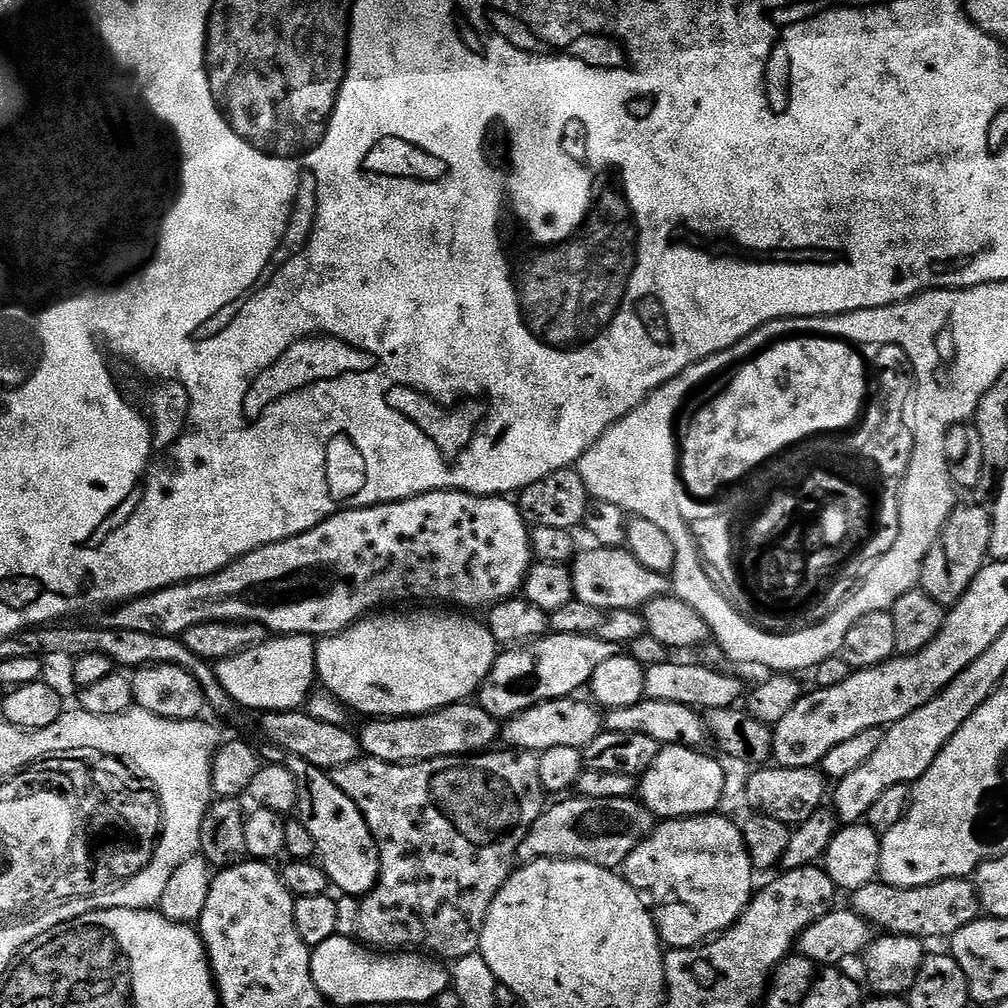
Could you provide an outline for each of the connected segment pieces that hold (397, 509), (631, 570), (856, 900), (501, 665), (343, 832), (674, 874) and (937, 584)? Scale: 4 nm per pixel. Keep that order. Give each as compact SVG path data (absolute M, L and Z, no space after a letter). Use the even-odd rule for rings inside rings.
M441 490L427 492L421 496L415 496L409 500L396 500L392 504L376 504L373 508L349 508L347 512L337 512L329 520L322 521L318 527L308 532L298 534L289 540L279 540L277 544L266 544L262 548L256 548L250 554L246 554L241 560L236 560L230 566L226 566L220 572L212 576L203 576L197 580L187 580L185 584L175 584L169 588L163 588L157 592L151 592L145 596L139 596L137 600L130 600L111 609L112 617L106 620L107 627L118 630L139 630L142 634L158 634L159 636L183 637L190 626L209 624L212 620L226 620L229 622L243 622L249 620L255 624L266 626L269 633L283 634L286 636L310 636L323 638L333 636L344 628L349 628L356 621L365 619L373 610L380 610L383 604L396 606L399 600L441 600L441 605L457 604L457 609L472 610L468 608L481 608L487 610L493 604L500 604L503 600L513 599L523 589L524 580L528 577L528 570L534 563L532 555L532 537L529 525L519 507L512 504L508 498L500 496L471 496L468 492L454 492Z
M591 546L577 551L571 561L572 591L575 599L586 602L586 606L594 606L601 610L640 610L654 598L669 595L670 580L665 573L646 570L628 552L627 547L605 548Z
M971 879L939 880L930 886L899 888L883 882L867 884L851 893L850 907L873 929L890 936L913 936L925 942L951 938L981 911L976 885Z
M557 632L528 644L509 647L497 655L490 674L480 685L478 703L498 722L507 722L536 704L571 697L574 690L591 681L594 670L598 670L606 658L614 658L621 652L621 645L606 642L598 634L579 636Z
M268 746L265 749L262 756L267 763L284 763L290 774L294 774L294 782L298 786L295 815L302 826L306 826L310 838L314 838L315 859L328 876L329 885L345 896L367 897L380 880L380 851L370 826L366 826L362 810L358 810L358 806L354 806L354 802L350 802L338 786L334 786L331 775L325 769L310 766L310 762L297 756L286 755L280 748Z
M721 814L689 816L683 820L657 823L648 837L629 854L622 866L622 875L637 892L656 899L654 915L661 941L669 949L694 948L709 938L725 932L743 913L754 895L754 869L744 845L744 834L739 823Z
M957 507L946 522L946 526L940 531L936 545L930 550L928 557L924 559L924 565L920 571L919 587L930 598L934 598L934 602L945 606L958 603L962 594L966 594L966 590L974 582L978 573L983 570L989 559L988 546L991 533L992 514L987 507Z

